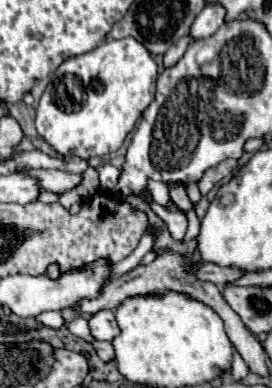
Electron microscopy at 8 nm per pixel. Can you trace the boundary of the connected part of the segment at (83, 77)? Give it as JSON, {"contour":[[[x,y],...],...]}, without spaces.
{"contour":[[[132,37],[108,39],[96,49],[68,57],[48,81],[36,107],[38,135],[62,157],[102,157],[124,143],[142,111],[154,99],[158,65]]]}

